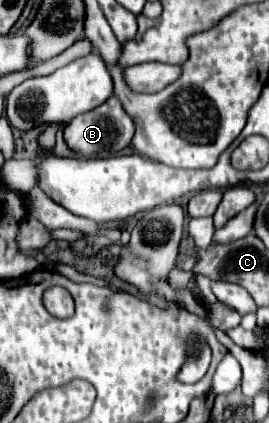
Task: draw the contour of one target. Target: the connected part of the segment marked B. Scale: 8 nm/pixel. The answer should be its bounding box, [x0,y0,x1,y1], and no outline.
[64,97,134,157]

